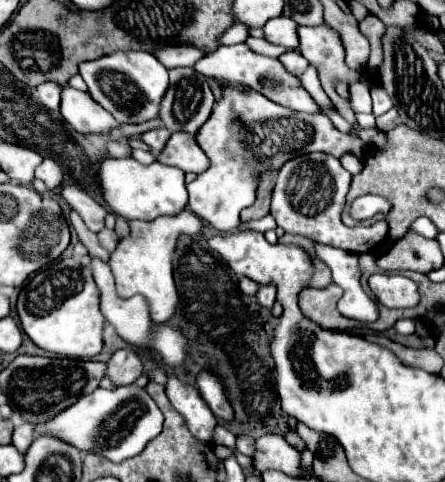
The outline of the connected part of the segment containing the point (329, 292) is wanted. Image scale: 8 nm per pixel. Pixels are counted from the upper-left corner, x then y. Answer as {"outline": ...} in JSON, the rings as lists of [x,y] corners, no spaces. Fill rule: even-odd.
{"outline":[[[331,282],[325,288],[303,288],[299,292],[301,314],[323,328],[361,326],[361,322],[339,314],[337,300],[341,298],[341,294],[343,294],[343,290],[335,282]]]}

